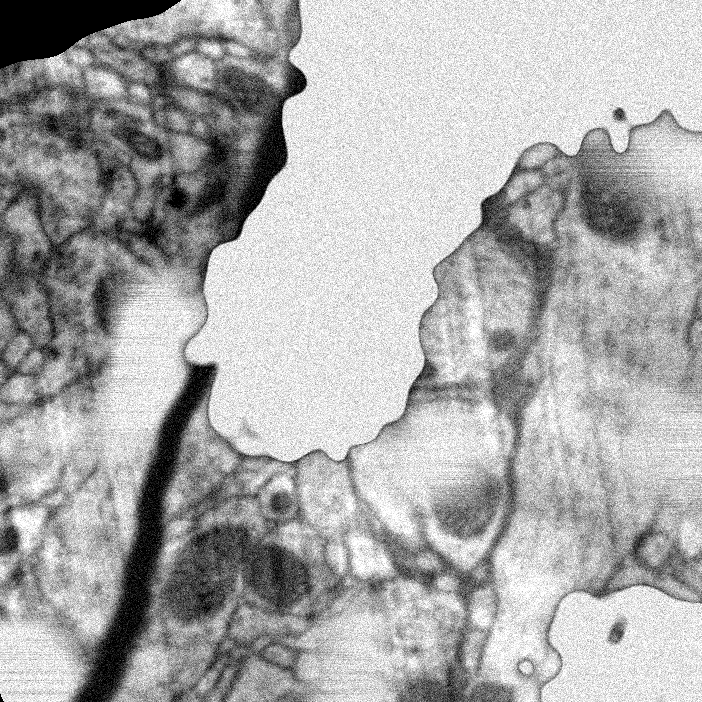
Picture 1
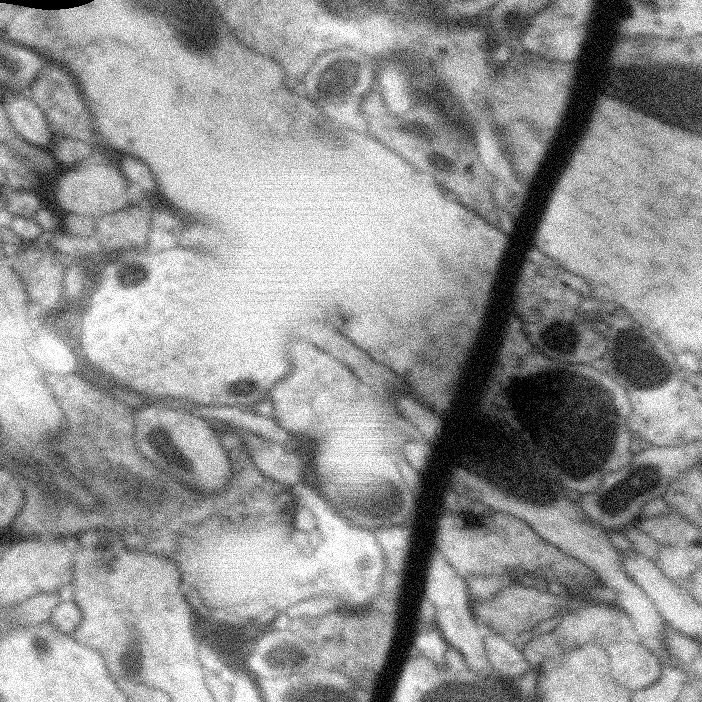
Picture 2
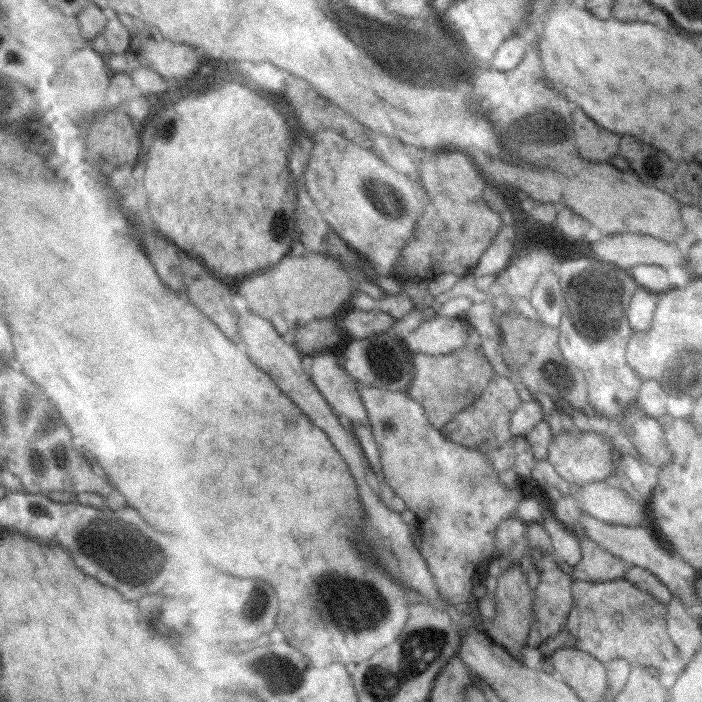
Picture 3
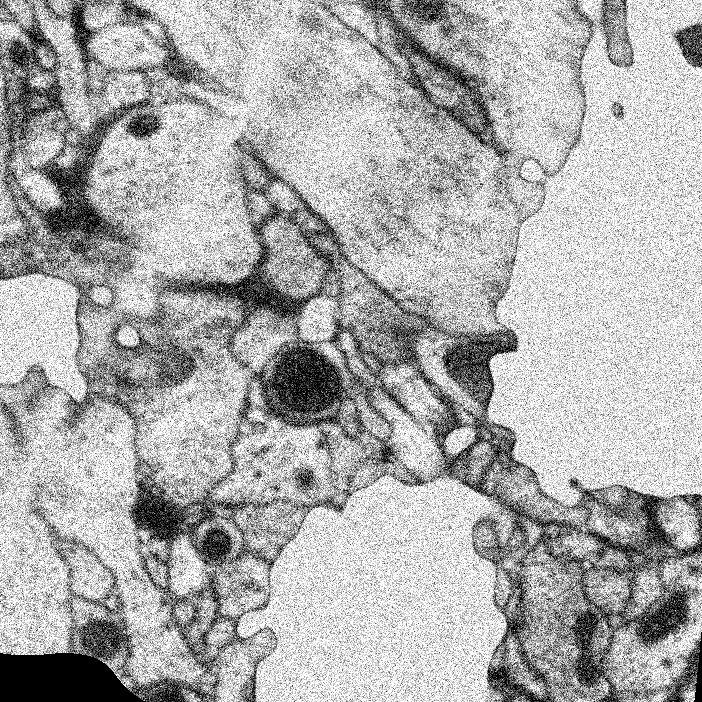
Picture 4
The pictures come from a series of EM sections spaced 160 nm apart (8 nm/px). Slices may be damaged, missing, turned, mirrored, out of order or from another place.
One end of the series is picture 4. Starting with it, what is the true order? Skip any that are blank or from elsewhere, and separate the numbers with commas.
4, 2, 3, 1

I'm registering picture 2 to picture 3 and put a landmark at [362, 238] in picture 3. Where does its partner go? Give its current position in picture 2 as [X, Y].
[242, 474]

